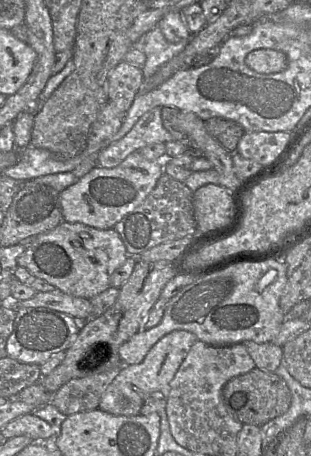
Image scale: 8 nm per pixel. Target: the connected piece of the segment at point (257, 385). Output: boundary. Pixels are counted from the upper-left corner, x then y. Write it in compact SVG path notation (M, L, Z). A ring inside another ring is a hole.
M255 367L250 372L228 381L222 389L222 400L226 411L236 421L243 425L262 426L283 415L289 409L292 394L285 380L276 372Z

